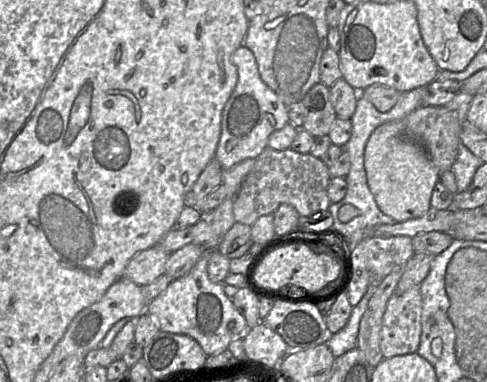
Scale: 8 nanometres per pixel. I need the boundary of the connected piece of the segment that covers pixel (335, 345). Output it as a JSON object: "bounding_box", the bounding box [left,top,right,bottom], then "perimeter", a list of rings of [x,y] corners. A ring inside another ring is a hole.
{"bounding_box":[324,282,380,358],"perimeter":[[[380,282],[370,284],[360,302],[353,307],[347,324],[337,333],[330,335],[330,338],[324,343],[335,358],[357,347],[360,320],[379,284]]]}

